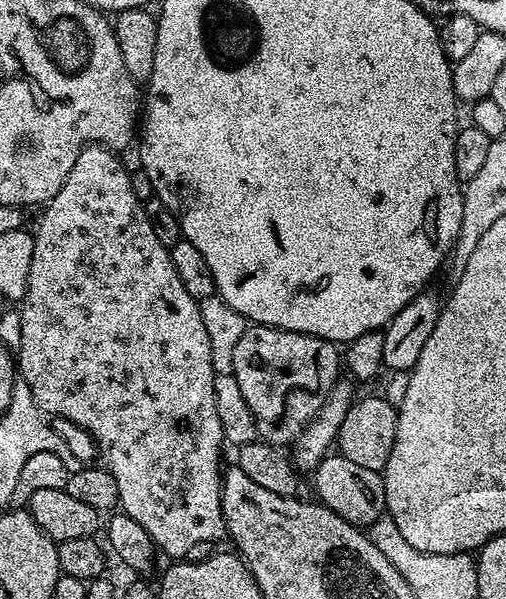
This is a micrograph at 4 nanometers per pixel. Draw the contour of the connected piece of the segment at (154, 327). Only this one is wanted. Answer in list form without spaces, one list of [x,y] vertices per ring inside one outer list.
[[[88,144],[81,150],[81,154],[77,158],[77,162],[73,162],[73,170],[69,174],[69,178],[65,178],[65,186],[61,186],[61,190],[57,190],[57,194],[42,209],[43,217],[39,220],[39,225],[33,228],[33,239],[31,241],[31,261],[29,262],[29,278],[25,281],[21,303],[23,308],[18,309],[21,318],[21,342],[17,349],[17,372],[21,379],[25,382],[25,386],[29,386],[29,394],[33,394],[33,402],[36,403],[40,411],[51,415],[52,417],[60,416],[63,420],[68,420],[71,424],[76,424],[83,432],[88,432],[95,439],[95,444],[99,447],[99,456],[102,467],[109,470],[109,474],[113,474],[113,479],[117,482],[117,494],[119,495],[118,507],[121,512],[133,518],[149,534],[149,538],[155,544],[156,549],[160,553],[163,552],[167,556],[175,556],[171,558],[187,558],[192,555],[194,548],[199,548],[202,544],[211,544],[214,540],[224,539],[227,536],[227,527],[225,526],[225,518],[221,510],[221,486],[223,485],[223,477],[221,475],[221,467],[219,468],[219,455],[225,449],[225,441],[223,431],[221,430],[221,418],[217,418],[217,398],[213,398],[213,385],[217,373],[213,370],[213,362],[209,354],[209,334],[205,334],[205,324],[201,322],[201,310],[199,309],[199,301],[194,300],[189,294],[189,290],[185,290],[185,285],[181,283],[181,278],[177,278],[177,270],[173,270],[173,262],[171,261],[171,253],[161,242],[161,238],[157,238],[155,226],[149,212],[146,212],[144,201],[137,198],[137,194],[133,194],[133,182],[131,181],[131,173],[127,171],[127,167],[122,164],[120,157],[116,155],[112,149],[103,147],[102,144]]]

